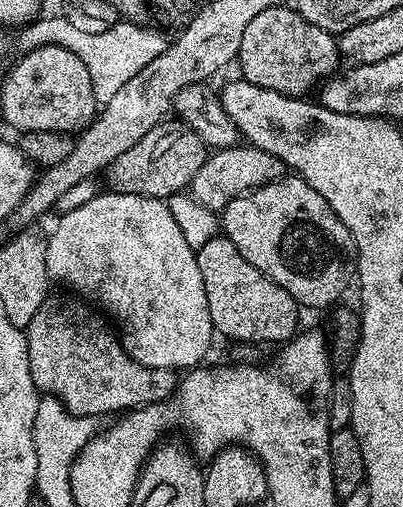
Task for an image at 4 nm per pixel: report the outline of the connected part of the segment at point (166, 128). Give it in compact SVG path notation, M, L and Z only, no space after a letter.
M165 119L107 166L106 186L114 193L141 194L164 200L190 186L208 153L202 139L186 124L178 119Z

